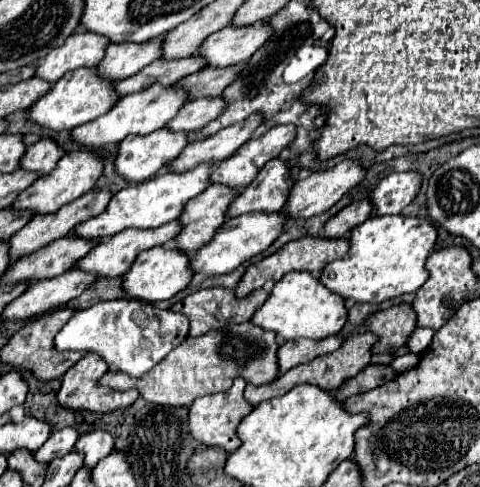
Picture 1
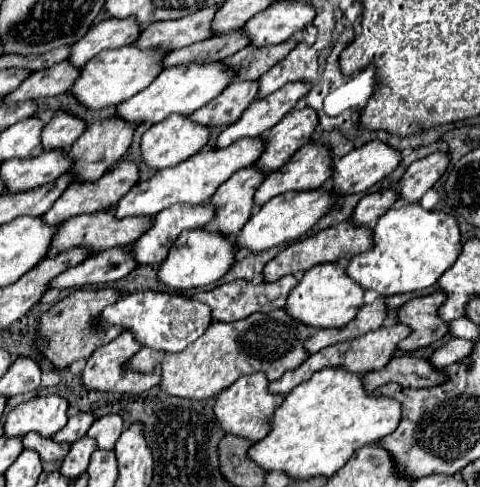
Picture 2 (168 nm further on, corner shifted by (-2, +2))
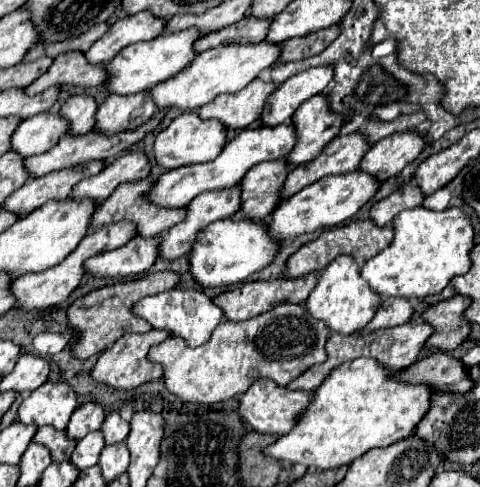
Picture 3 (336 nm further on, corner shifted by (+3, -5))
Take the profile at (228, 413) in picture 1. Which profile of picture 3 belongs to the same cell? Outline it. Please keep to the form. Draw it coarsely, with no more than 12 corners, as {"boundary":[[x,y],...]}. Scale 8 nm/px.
{"boundary":[[258,378],[238,400],[240,420],[260,434],[286,434],[308,392]]}

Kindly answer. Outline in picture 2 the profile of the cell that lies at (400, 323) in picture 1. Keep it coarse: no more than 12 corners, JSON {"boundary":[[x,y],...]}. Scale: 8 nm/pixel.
{"boundary":[[445,293],[417,297],[399,309],[411,335],[401,351],[423,349],[449,333],[439,317]]}

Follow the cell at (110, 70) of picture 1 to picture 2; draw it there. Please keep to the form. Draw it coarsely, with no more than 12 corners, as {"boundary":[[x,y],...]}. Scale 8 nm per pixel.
{"boundary":[[219,5],[181,19],[155,21],[141,31],[139,47],[167,51],[213,35]]}

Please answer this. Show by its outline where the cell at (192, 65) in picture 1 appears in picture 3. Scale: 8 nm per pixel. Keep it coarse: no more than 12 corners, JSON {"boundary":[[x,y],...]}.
{"boundary":[[244,18],[202,36],[200,54],[222,44],[254,44],[266,38],[270,20]]}

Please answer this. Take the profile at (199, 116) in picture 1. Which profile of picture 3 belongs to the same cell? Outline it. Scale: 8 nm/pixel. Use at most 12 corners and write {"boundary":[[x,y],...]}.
{"boundary":[[256,78],[240,92],[218,96],[200,108],[228,130],[260,116],[272,82]]}

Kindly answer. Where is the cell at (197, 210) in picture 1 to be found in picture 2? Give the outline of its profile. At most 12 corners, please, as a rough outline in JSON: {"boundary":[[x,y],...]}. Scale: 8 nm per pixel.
{"boundary":[[251,165],[209,199],[207,227],[235,237],[253,215],[253,195],[267,173]]}

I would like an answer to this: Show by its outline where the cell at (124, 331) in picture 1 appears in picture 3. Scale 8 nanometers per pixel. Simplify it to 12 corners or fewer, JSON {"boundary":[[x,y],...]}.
{"boundary":[[202,290],[142,298],[132,314],[190,348],[224,318]]}

